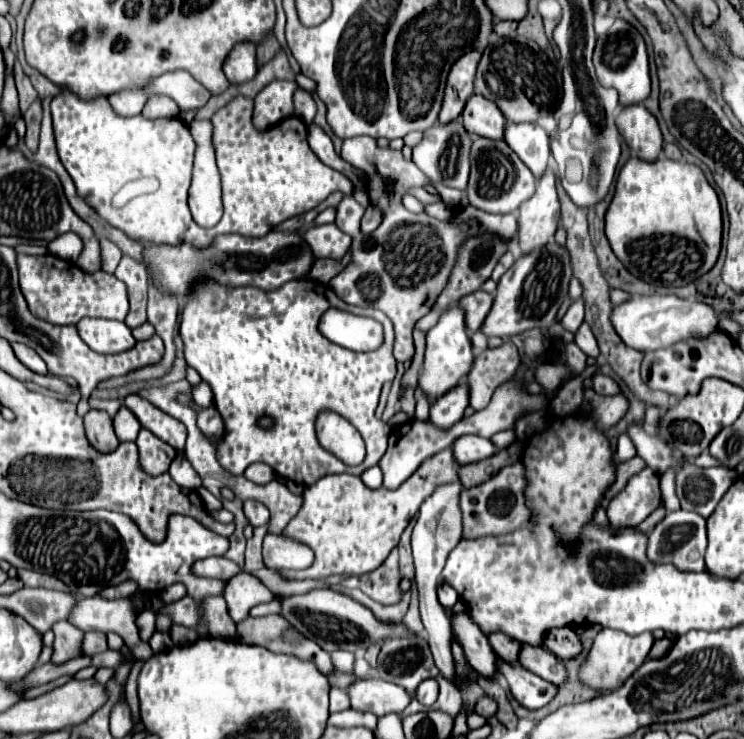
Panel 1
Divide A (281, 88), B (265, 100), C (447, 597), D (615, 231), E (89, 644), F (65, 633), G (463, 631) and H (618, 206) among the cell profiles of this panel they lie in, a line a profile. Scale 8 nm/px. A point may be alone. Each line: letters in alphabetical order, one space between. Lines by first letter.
A B
C
D H
E
F
G

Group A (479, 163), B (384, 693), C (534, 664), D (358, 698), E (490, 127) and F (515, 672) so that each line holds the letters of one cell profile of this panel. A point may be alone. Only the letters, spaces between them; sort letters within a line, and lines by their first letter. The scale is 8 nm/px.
A
B D
C
E
F

